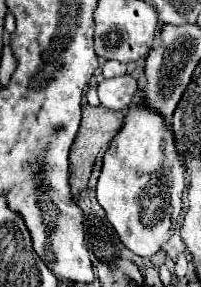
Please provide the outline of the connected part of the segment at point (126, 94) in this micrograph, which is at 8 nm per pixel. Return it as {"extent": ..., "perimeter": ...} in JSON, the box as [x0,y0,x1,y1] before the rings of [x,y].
{"extent":[98,76,138,110],"perimeter":[[[118,76],[98,84],[100,104],[108,110],[126,110],[138,96],[138,84],[132,76]]]}

